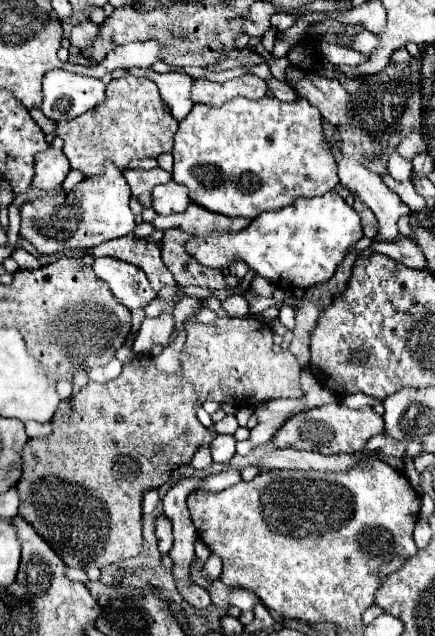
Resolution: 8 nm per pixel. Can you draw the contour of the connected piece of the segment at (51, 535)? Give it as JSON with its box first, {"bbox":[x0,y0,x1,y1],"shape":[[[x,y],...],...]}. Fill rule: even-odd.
{"bbox":[18,316,302,568],"shape":[[[188,316],[184,322],[184,328],[188,332],[188,340],[184,344],[184,350],[180,354],[182,360],[182,376],[166,376],[162,372],[158,372],[152,366],[150,356],[136,356],[130,364],[124,364],[122,374],[116,380],[110,380],[106,384],[94,384],[90,382],[84,390],[80,390],[78,394],[74,394],[72,398],[72,418],[60,418],[54,424],[54,430],[48,438],[38,438],[38,440],[28,440],[26,446],[22,448],[22,462],[24,462],[24,472],[22,478],[18,482],[18,494],[20,494],[20,510],[18,514],[22,514],[34,528],[36,532],[40,532],[40,536],[44,536],[44,540],[54,548],[54,552],[70,566],[70,568],[86,568],[86,566],[106,566],[118,560],[126,560],[132,556],[140,554],[142,548],[142,494],[150,488],[158,488],[164,482],[168,482],[170,478],[170,470],[180,466],[180,464],[188,464],[196,452],[196,448],[204,442],[210,442],[212,436],[206,432],[206,428],[198,422],[196,418],[196,410],[194,410],[194,402],[200,400],[216,400],[220,404],[230,404],[232,406],[254,406],[260,402],[266,402],[275,398],[300,398],[302,390],[300,390],[300,364],[296,362],[292,352],[282,352],[276,354],[272,352],[272,328],[264,322],[260,322],[258,318],[246,316],[246,318],[226,318],[226,326],[210,326],[210,324],[196,324],[194,316]],[[62,482],[70,482],[70,484],[78,484],[82,486],[80,490],[90,490],[92,496],[96,496],[100,502],[84,502],[84,492],[76,492],[78,488],[62,488]]]}

